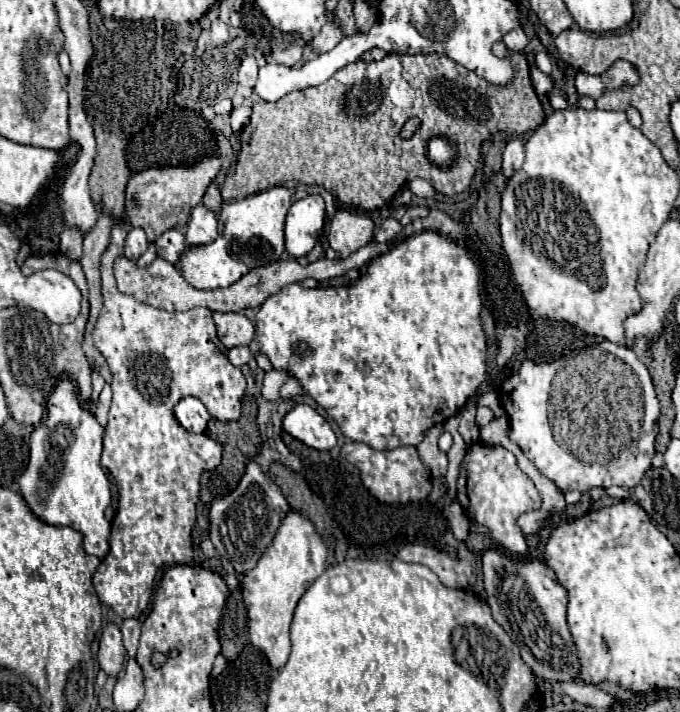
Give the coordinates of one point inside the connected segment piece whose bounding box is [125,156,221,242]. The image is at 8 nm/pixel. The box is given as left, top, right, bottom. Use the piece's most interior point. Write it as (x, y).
(157, 200)

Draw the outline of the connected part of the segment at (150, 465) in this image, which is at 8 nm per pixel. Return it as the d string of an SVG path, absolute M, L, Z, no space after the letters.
M115 224L113 230L111 230L111 246L107 248L107 252L101 256L101 286L103 286L103 308L99 312L99 318L97 318L97 324L95 324L95 330L93 330L93 340L95 340L95 348L105 356L107 364L109 364L109 370L113 374L113 382L111 382L111 388L113 388L113 402L111 402L111 408L109 408L109 422L107 422L107 428L105 428L105 438L103 438L103 458L101 458L101 466L105 466L111 476L115 478L115 484L119 488L119 508L117 508L117 514L111 522L111 538L109 538L109 554L101 560L101 566L97 568L95 576L93 576L93 584L95 584L95 590L97 590L97 596L99 596L99 602L109 606L121 620L125 618L139 618L141 612L149 606L151 602L151 596L153 596L153 586L155 586L155 576L159 570L163 568L169 568L169 566L175 566L175 564L191 564L193 560L193 544L191 544L191 530L195 526L195 506L197 506L197 500L199 500L199 478L201 478L201 472L203 470L213 470L219 466L221 462L221 444L211 440L211 438L203 438L197 434L190 433L187 430L183 430L181 426L175 424L175 418L171 416L171 408L175 404L175 400L183 398L183 396L197 396L199 400L205 402L205 408L207 412L217 418L217 420L235 420L238 421L241 416L241 402L243 402L243 394L245 394L245 376L241 374L241 370L237 366L233 366L229 362L229 358L215 346L215 324L213 324L213 316L211 316L211 310L209 308L193 308L193 310L187 310L187 312L167 312L167 310L161 310L161 308L153 308L149 304L143 304L139 300L135 300L133 296L127 296L127 294L121 294L117 290L117 284L115 284L115 278L113 278L113 260L115 256L123 254L123 236L125 236L125 230Z

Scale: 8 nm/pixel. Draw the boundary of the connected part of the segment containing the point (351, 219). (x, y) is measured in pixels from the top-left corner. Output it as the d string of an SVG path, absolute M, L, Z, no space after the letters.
M337 210L329 224L327 240L339 258L349 258L353 252L373 240L373 228L375 224L369 216Z

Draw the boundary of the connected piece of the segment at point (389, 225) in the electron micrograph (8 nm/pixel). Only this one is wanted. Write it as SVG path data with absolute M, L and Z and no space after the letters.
M387 218L377 230L375 230L375 242L391 242L395 236L399 236L399 232L403 230L403 226L395 220L395 218Z

